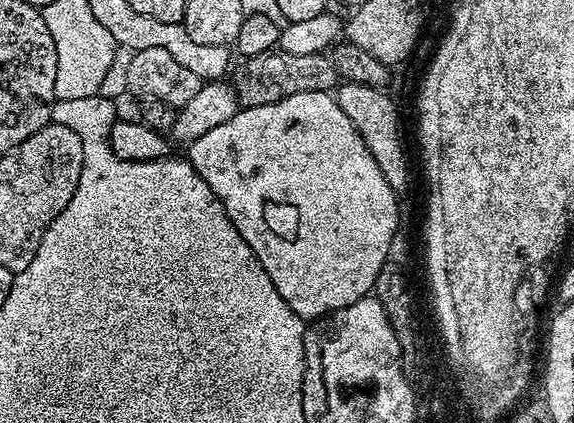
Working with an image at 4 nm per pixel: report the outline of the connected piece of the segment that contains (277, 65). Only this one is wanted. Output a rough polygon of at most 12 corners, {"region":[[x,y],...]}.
{"region":[[276,49],[234,68],[243,107],[293,93],[331,93],[340,82],[327,53]]}

